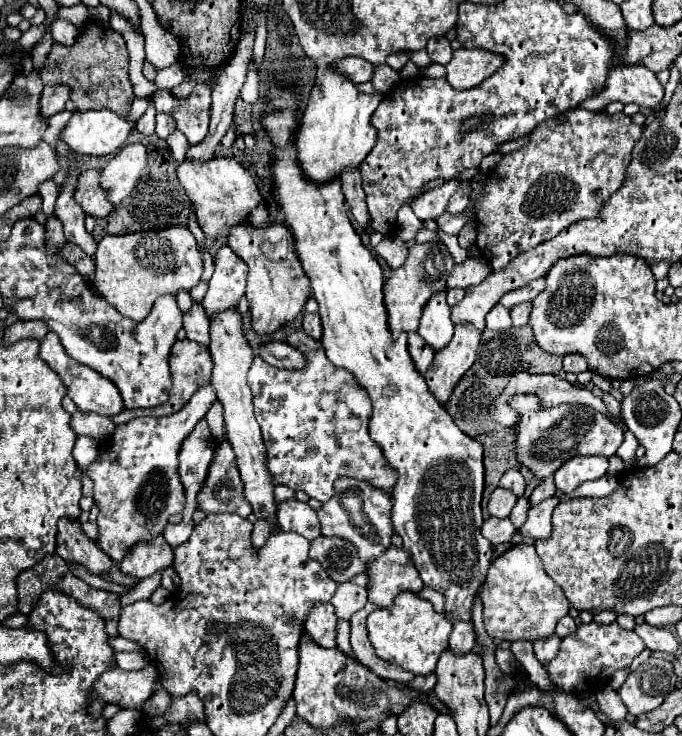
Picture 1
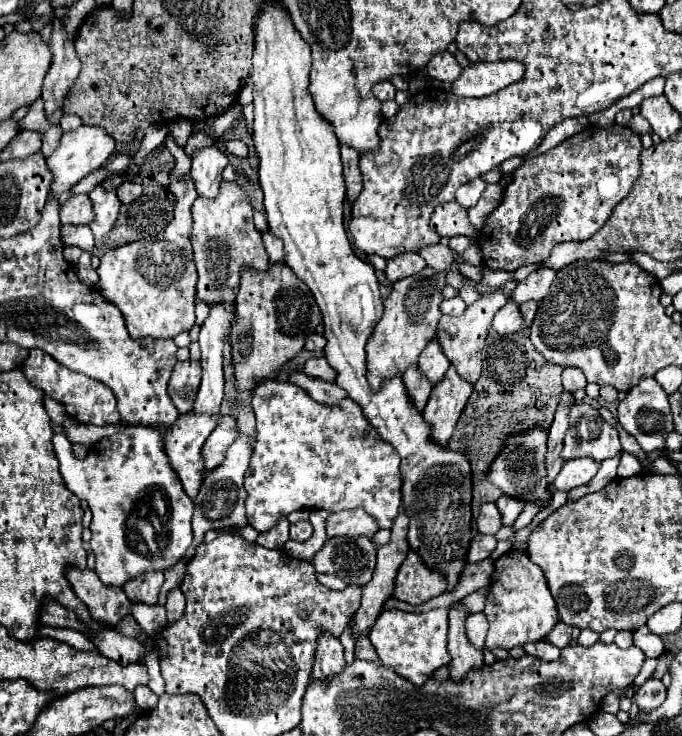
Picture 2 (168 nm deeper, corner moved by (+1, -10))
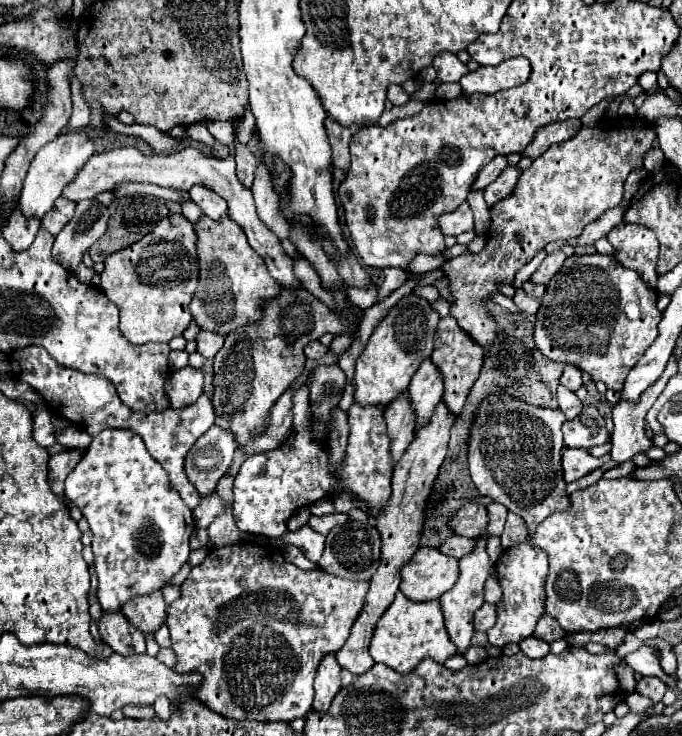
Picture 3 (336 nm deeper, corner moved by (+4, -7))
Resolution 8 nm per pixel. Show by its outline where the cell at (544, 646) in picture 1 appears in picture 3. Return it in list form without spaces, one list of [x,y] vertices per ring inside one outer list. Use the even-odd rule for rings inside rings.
[[[528,637],[528,639],[520,641],[520,649],[522,649],[522,653],[526,653],[532,659],[540,659],[550,653],[550,645],[540,641],[538,637]]]

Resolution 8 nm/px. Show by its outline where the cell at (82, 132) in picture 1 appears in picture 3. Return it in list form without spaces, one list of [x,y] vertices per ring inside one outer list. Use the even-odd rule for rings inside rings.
[[[62,133],[58,135],[54,141],[46,143],[34,157],[34,161],[30,163],[28,175],[24,179],[24,187],[20,193],[20,209],[24,211],[24,215],[38,215],[44,217],[54,201],[62,195],[64,187],[76,177],[76,173],[86,165],[86,161],[96,153],[96,145],[94,141],[82,133]]]

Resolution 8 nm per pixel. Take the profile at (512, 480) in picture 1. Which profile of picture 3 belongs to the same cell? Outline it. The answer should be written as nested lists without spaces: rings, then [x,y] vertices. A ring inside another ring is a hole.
[[[488,503],[486,509],[490,513],[490,535],[502,535],[508,511],[502,505],[498,505],[498,503]]]

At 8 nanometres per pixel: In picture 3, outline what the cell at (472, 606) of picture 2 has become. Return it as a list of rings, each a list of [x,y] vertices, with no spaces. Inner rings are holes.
[[[490,575],[484,585],[486,585],[486,587],[484,587],[484,601],[488,601],[488,603],[498,603],[498,601],[500,601],[500,585],[498,585],[498,579]]]

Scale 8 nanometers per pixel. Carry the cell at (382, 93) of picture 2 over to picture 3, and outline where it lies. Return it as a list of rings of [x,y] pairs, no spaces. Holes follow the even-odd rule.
[[[390,85],[388,87],[388,101],[392,105],[404,105],[404,103],[408,103],[408,95],[404,93],[404,89],[400,85]]]

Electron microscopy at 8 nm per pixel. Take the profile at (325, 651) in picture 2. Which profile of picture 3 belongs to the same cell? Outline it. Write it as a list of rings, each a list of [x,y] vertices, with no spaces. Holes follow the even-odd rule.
[[[328,653],[328,657],[324,657],[324,661],[320,661],[318,671],[316,671],[316,679],[314,679],[314,703],[312,709],[326,713],[334,695],[340,691],[342,679],[340,679],[340,665],[336,665],[334,653]]]

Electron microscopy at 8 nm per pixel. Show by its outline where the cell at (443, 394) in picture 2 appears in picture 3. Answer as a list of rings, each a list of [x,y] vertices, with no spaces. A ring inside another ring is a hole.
[[[442,399],[440,405],[436,405],[436,413],[432,413],[428,425],[422,425],[416,431],[414,441],[408,445],[402,459],[394,467],[392,497],[386,505],[384,515],[380,515],[376,519],[376,529],[378,529],[380,539],[382,539],[380,567],[374,573],[374,577],[370,579],[370,589],[366,593],[364,607],[360,611],[360,617],[352,625],[348,643],[344,643],[344,647],[336,653],[336,661],[344,669],[350,669],[354,675],[362,675],[374,665],[374,661],[368,653],[370,637],[372,637],[376,621],[382,617],[382,613],[394,601],[394,595],[396,595],[398,585],[400,585],[400,567],[406,561],[410,561],[410,557],[414,555],[414,551],[420,545],[420,535],[422,535],[422,525],[424,525],[424,503],[426,503],[426,499],[432,491],[432,483],[434,483],[438,469],[440,469],[440,465],[446,457],[446,447],[448,447],[448,441],[450,441],[450,429],[454,425],[454,421],[456,421],[456,417],[452,417],[452,411],[444,405],[444,399]]]

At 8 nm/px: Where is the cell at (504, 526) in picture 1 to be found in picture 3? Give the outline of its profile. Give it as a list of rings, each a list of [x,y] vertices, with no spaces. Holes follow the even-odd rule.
[[[454,535],[454,537],[448,537],[438,549],[454,559],[462,559],[464,555],[472,553],[472,547],[476,547],[476,539],[466,539],[466,537]]]

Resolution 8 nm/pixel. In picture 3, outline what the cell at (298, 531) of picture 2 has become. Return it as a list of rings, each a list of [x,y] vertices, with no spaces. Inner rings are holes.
[[[304,525],[300,527],[298,531],[288,531],[284,537],[280,539],[269,539],[269,545],[278,547],[281,549],[282,545],[294,545],[298,547],[310,561],[318,563],[320,555],[322,555],[322,549],[324,549],[324,535],[316,533],[310,529],[310,525]]]

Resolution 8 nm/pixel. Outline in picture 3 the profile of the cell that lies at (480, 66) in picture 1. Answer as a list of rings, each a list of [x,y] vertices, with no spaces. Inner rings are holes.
[[[512,57],[494,67],[478,67],[460,79],[462,91],[472,93],[498,93],[510,87],[518,87],[528,81],[530,61],[526,57]]]

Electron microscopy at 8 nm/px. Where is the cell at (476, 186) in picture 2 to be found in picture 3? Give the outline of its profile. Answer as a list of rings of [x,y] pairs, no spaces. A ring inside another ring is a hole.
[[[496,157],[496,159],[490,161],[488,165],[484,165],[484,169],[480,169],[480,173],[476,175],[476,181],[472,183],[472,189],[470,189],[470,191],[482,191],[482,189],[488,187],[504,169],[506,169],[506,157]]]

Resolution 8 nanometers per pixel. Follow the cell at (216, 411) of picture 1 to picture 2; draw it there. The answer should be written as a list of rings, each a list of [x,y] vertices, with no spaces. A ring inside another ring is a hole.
[[[221,416],[221,422],[211,432],[211,436],[205,440],[203,450],[201,450],[205,472],[215,470],[225,460],[227,448],[237,440],[237,436],[239,436],[239,432],[235,426],[235,418],[233,416]]]

